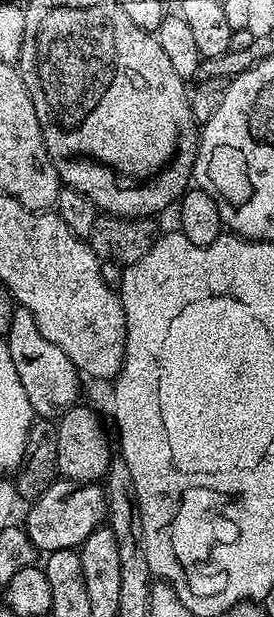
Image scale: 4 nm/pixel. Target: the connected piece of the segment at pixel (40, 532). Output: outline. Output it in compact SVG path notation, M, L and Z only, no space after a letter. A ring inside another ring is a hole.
M58 480L47 488L32 503L29 515L23 521L23 528L38 551L71 550L80 547L82 542L106 521L105 492L100 485L82 484L68 480Z

